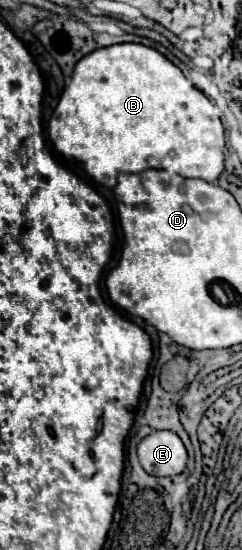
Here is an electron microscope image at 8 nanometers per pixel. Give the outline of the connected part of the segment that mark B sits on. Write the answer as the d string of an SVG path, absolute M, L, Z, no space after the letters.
M117 43L77 61L73 77L51 115L49 139L65 159L81 163L81 167L105 187L115 187L121 173L141 173L151 167L215 183L223 173L225 151L225 129L219 115L219 107L163 53L141 43Z

